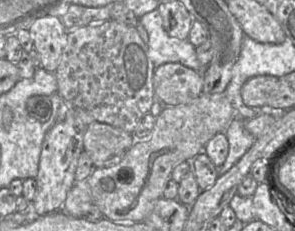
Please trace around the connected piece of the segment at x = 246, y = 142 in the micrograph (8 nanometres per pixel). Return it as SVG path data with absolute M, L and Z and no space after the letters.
M235 114L225 130L228 154L224 163L217 167L218 176L226 173L255 142L255 137L245 129L243 120Z

